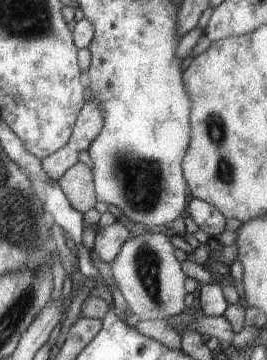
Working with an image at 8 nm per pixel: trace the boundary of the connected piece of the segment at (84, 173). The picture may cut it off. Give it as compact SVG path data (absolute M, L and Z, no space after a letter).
M77 161L59 180L63 192L72 207L85 214L98 201L94 187L92 168L83 161Z

